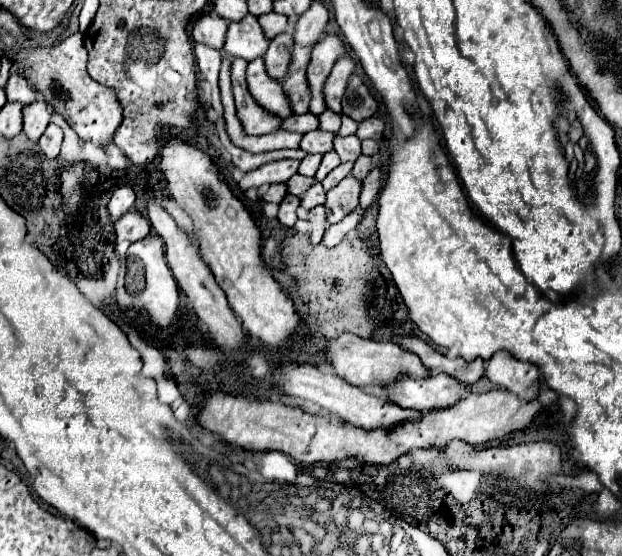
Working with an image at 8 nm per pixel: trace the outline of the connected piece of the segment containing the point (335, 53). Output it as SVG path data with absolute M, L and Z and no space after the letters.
M326 35L322 37L310 55L308 67L306 67L306 79L308 79L308 87L310 87L310 107L308 113L312 115L320 115L322 111L326 111L326 105L322 101L322 85L326 81L326 77L330 75L330 69L334 65L334 61L338 57L342 57L346 51L344 43L336 37L336 35Z

